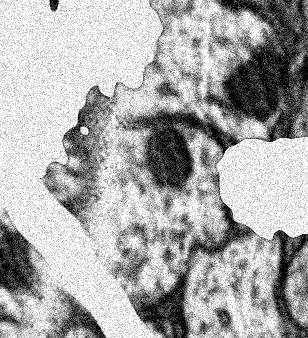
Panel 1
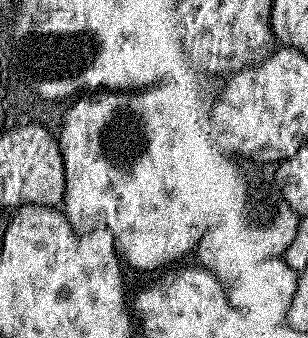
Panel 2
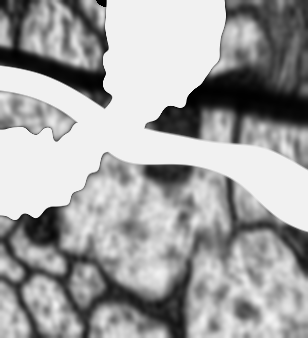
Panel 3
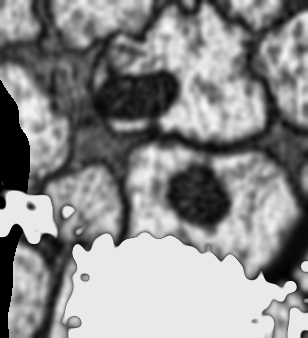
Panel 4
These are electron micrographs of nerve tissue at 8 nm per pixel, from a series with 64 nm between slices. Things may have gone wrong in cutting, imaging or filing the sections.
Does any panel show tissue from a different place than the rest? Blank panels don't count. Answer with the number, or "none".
none

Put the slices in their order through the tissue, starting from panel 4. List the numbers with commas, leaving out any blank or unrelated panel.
4, 2, 3, 1

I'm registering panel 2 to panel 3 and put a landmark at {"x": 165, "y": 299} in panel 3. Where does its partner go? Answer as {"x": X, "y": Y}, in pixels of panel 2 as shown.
{"x": 137, "y": 267}

